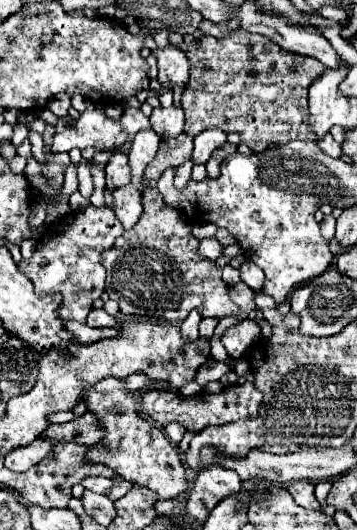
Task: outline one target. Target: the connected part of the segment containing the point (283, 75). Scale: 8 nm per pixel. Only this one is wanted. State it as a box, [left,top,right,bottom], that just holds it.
[183,28,327,152]

